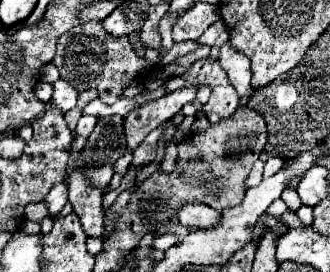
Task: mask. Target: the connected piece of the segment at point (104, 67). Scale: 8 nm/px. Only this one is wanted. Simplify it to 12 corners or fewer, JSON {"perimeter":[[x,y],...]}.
{"perimeter":[[85,22],[59,38],[53,64],[79,94],[115,104],[149,74],[181,76],[201,46],[155,68],[127,36]]}

